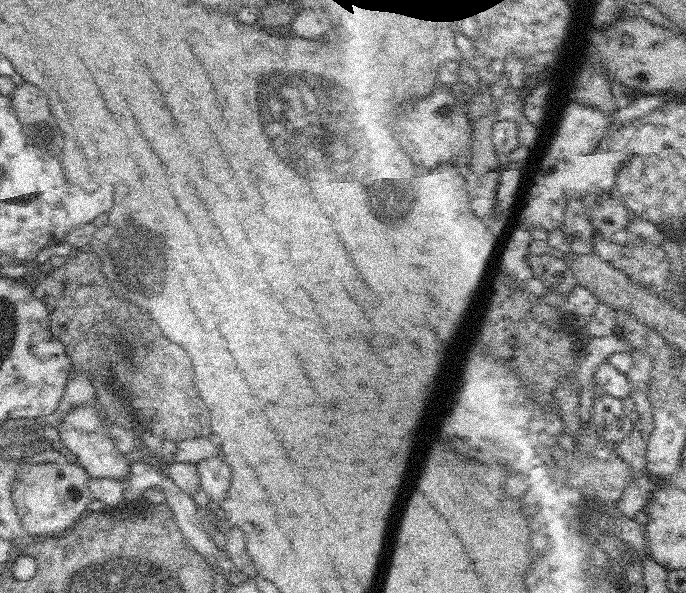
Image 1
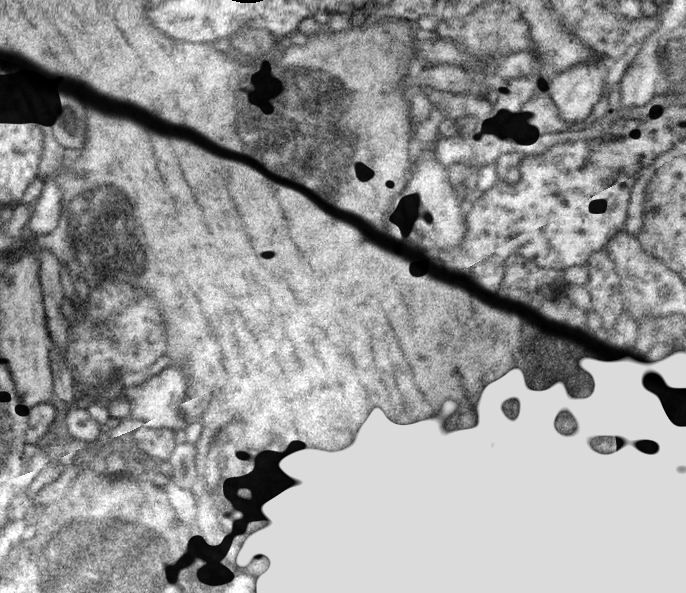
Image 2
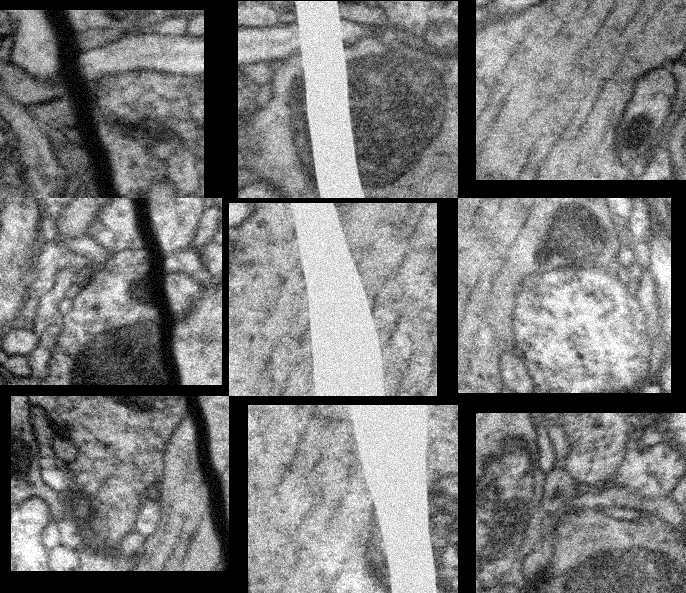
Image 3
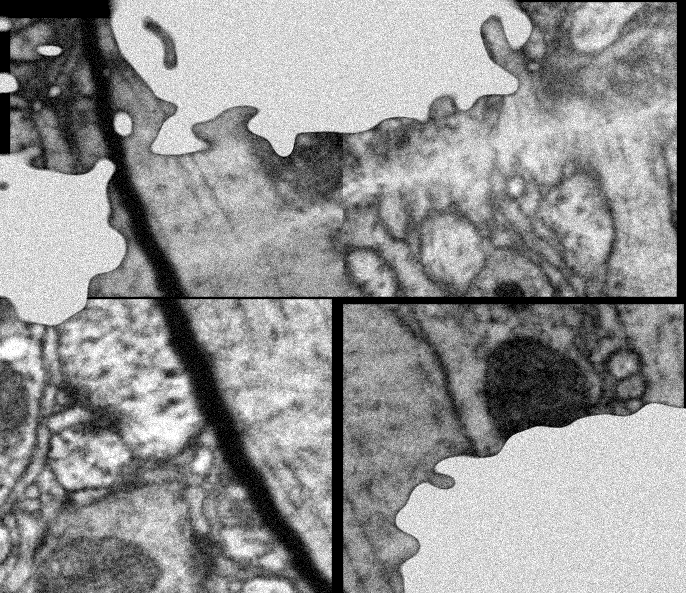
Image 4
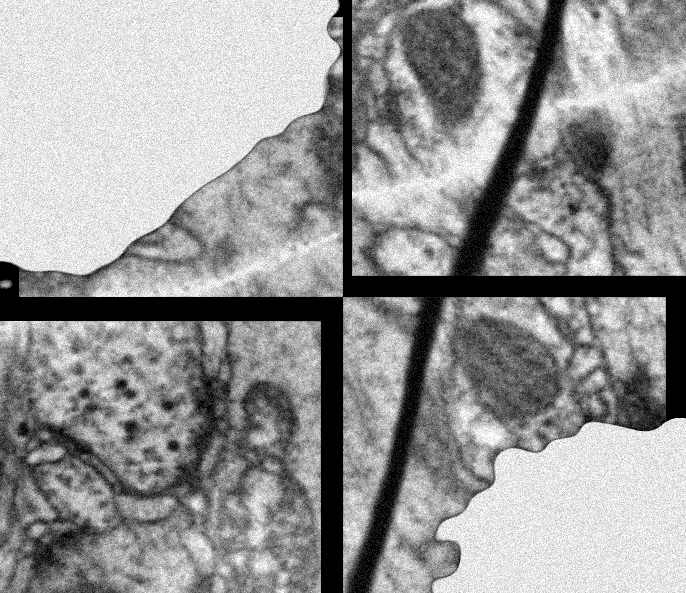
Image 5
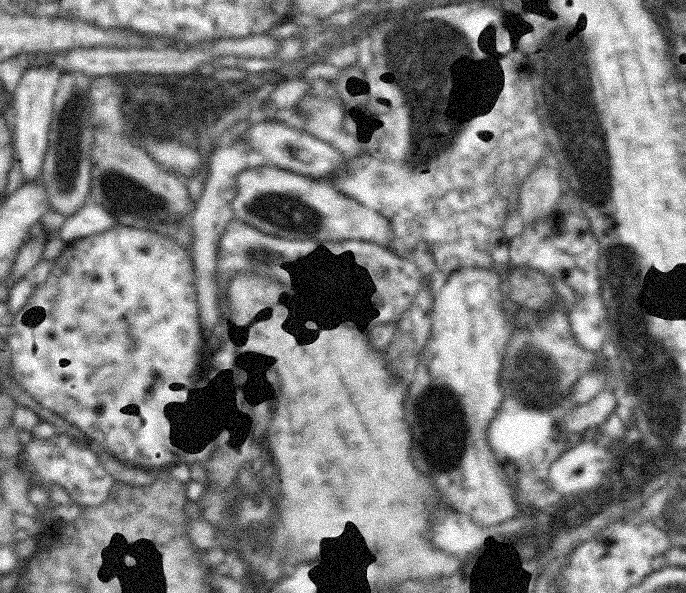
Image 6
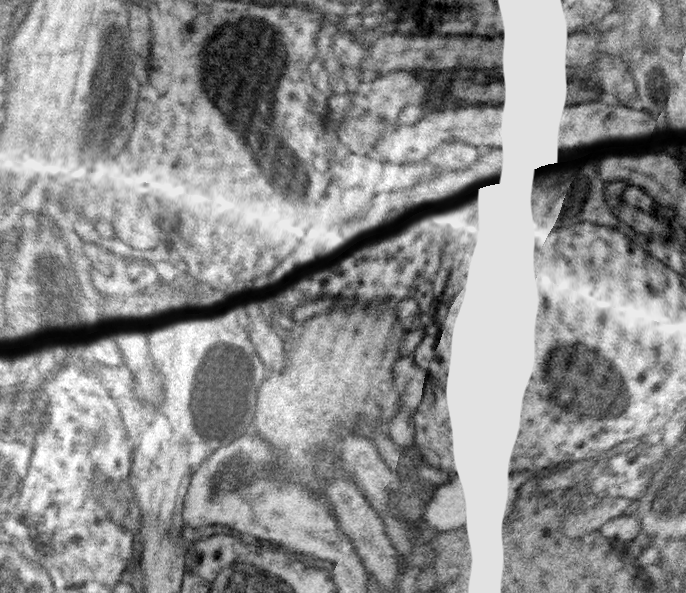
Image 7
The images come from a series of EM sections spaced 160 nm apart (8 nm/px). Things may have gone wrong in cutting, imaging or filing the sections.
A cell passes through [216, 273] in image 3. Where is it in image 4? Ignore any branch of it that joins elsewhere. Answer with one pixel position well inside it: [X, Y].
[370, 266]

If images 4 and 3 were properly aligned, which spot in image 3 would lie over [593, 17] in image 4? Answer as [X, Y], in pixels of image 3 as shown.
[30, 18]

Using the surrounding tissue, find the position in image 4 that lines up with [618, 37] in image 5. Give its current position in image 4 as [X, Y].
[620, 70]

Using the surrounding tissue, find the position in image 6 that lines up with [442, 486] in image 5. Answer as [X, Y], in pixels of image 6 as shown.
[470, 495]

